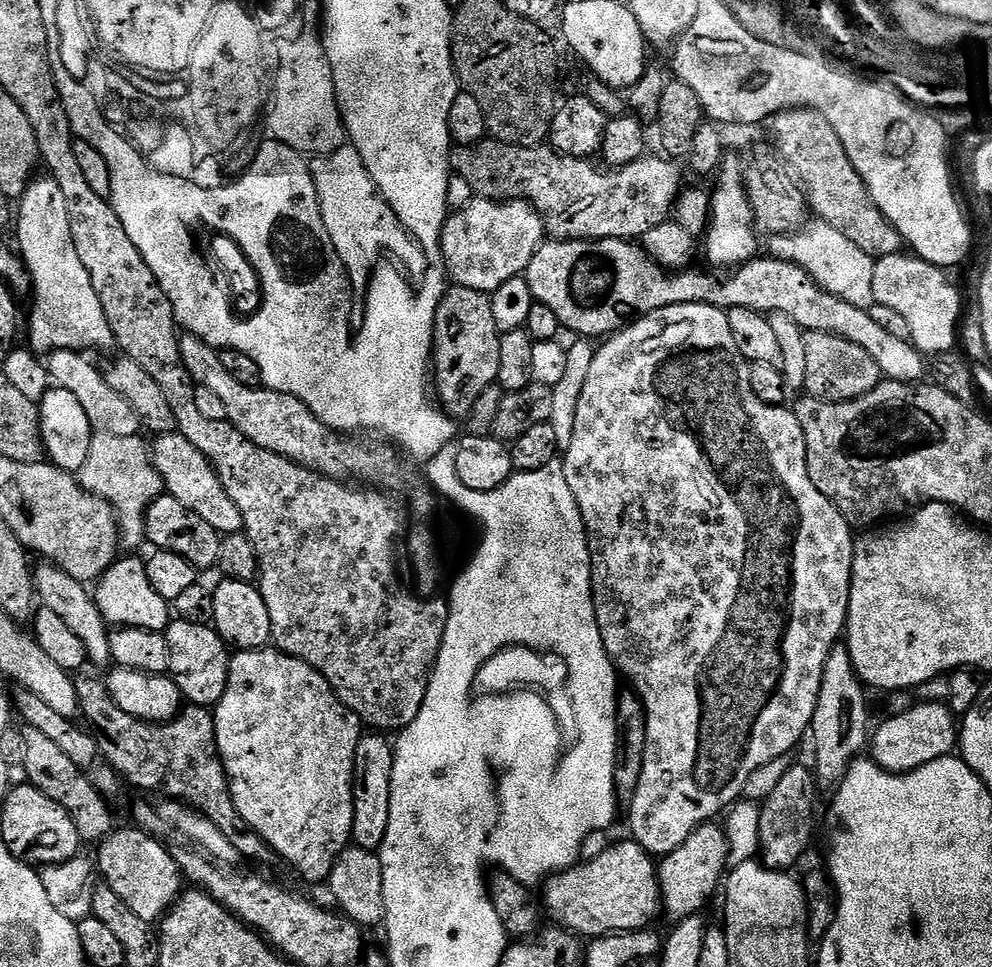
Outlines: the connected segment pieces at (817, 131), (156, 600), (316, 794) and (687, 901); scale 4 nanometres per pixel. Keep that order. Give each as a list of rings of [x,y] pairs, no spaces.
[[[794,108],[786,112],[777,112],[770,121],[770,127],[772,127],[772,136],[776,139],[775,151],[787,164],[789,173],[804,189],[804,195],[808,197],[808,207],[819,223],[834,226],[834,230],[838,230],[838,234],[850,238],[850,242],[854,242],[854,246],[858,246],[858,250],[862,250],[873,258],[901,255],[902,249],[905,247],[904,239],[886,218],[886,214],[882,214],[882,210],[878,210],[874,198],[870,198],[870,190],[866,186],[866,182],[862,182],[858,170],[854,170],[854,162],[850,162],[850,158],[846,154],[846,146],[842,146],[842,138],[838,138],[838,134],[834,134],[834,126],[830,126],[830,122],[826,122],[824,115],[820,112],[813,112],[810,108]]]
[[[121,555],[114,561],[109,568],[101,574],[99,580],[95,581],[94,595],[102,618],[109,626],[115,626],[116,628],[141,628],[142,630],[154,630],[155,632],[167,632],[170,623],[170,601],[166,598],[162,598],[162,594],[158,594],[158,590],[154,590],[154,585],[150,582],[147,563],[145,563],[143,559],[139,560],[139,558],[136,557],[139,555],[124,555]]]
[[[269,646],[266,648],[240,650],[229,659],[226,694],[222,694],[222,698],[216,703],[214,719],[216,722],[218,754],[224,763],[224,772],[228,776],[230,794],[234,798],[234,806],[238,810],[238,814],[242,814],[242,818],[246,823],[272,847],[273,853],[279,859],[281,856],[302,879],[309,880],[312,884],[323,885],[332,872],[334,862],[344,853],[344,849],[349,847],[352,838],[354,798],[350,793],[352,790],[352,771],[354,770],[354,750],[358,746],[362,735],[360,717],[355,716],[338,699],[336,693],[332,691],[332,688],[326,682],[326,678],[322,674],[318,674],[318,670],[314,670],[306,662],[302,662],[298,658],[287,656],[286,653]]]
[[[709,822],[698,826],[690,834],[690,838],[686,838],[686,842],[678,846],[678,850],[659,861],[662,912],[665,917],[669,916],[669,921],[675,922],[682,918],[701,915],[705,911],[703,908],[707,906],[708,899],[715,892],[717,895],[729,867],[728,836],[718,825],[719,823]]]

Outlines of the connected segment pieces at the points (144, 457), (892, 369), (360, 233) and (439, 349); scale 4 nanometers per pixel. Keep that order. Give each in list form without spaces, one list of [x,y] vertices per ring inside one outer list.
[[[95,433],[90,442],[90,454],[86,454],[86,462],[78,473],[80,484],[98,498],[107,502],[116,511],[116,524],[120,527],[120,543],[125,549],[140,550],[136,548],[145,547],[146,537],[144,527],[146,526],[146,514],[148,507],[154,503],[158,497],[165,495],[164,480],[158,474],[155,464],[152,462],[149,441],[144,441],[140,436],[130,438],[117,438],[114,434]]]
[[[549,239],[540,245],[540,249],[534,254],[526,273],[526,279],[532,299],[535,303],[550,306],[554,314],[558,314],[561,325],[576,331],[581,338],[588,336],[600,336],[607,338],[620,331],[622,321],[631,321],[641,314],[647,314],[665,308],[666,306],[678,306],[679,304],[713,304],[716,308],[745,308],[755,312],[771,314],[781,312],[794,322],[805,332],[821,332],[822,334],[834,334],[838,338],[846,338],[846,342],[854,342],[854,346],[862,346],[874,362],[878,362],[878,370],[881,377],[902,382],[903,384],[914,384],[923,381],[926,376],[926,360],[918,351],[915,344],[893,338],[882,326],[877,326],[874,318],[870,318],[868,309],[850,306],[842,298],[830,294],[818,282],[814,282],[796,264],[791,264],[785,260],[775,258],[755,258],[748,263],[740,265],[729,280],[715,280],[712,276],[707,276],[704,272],[697,270],[680,270],[673,274],[667,268],[661,268],[639,243],[626,240],[554,240]]]
[[[345,146],[332,155],[313,155],[310,167],[324,225],[334,242],[338,258],[348,271],[348,282],[353,289],[364,290],[369,287],[378,264],[376,259],[383,252],[405,256],[408,259],[409,273],[424,274],[429,271],[430,265],[426,254],[420,248],[420,243],[413,240],[400,225],[400,219],[384,201],[380,189],[377,188],[374,178],[370,178],[356,148]]]
[[[457,284],[449,287],[440,300],[434,318],[432,335],[432,362],[434,369],[434,392],[445,412],[453,418],[467,418],[474,410],[478,398],[482,398],[490,385],[498,378],[498,346],[502,330],[494,322],[494,306],[489,293],[470,290]]]

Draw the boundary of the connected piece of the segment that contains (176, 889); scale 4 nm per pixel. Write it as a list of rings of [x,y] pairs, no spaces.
[[[124,828],[121,832],[120,829],[113,830],[105,840],[100,841],[95,852],[94,863],[103,883],[108,884],[110,890],[114,890],[114,894],[118,894],[118,898],[122,898],[122,902],[126,902],[126,906],[130,906],[130,910],[134,910],[134,914],[138,914],[138,918],[142,918],[147,924],[155,925],[163,920],[168,915],[168,909],[180,899],[182,877],[175,855],[171,851],[167,852],[154,837],[147,836],[136,828]]]

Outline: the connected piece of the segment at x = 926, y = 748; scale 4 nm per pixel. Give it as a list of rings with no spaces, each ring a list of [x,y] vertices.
[[[923,701],[915,703],[908,711],[900,715],[887,717],[876,731],[873,731],[870,740],[870,756],[880,768],[886,769],[896,775],[904,775],[915,769],[928,765],[930,761],[936,761],[940,757],[951,755],[958,746],[959,731],[955,713],[947,703],[941,701]]]

